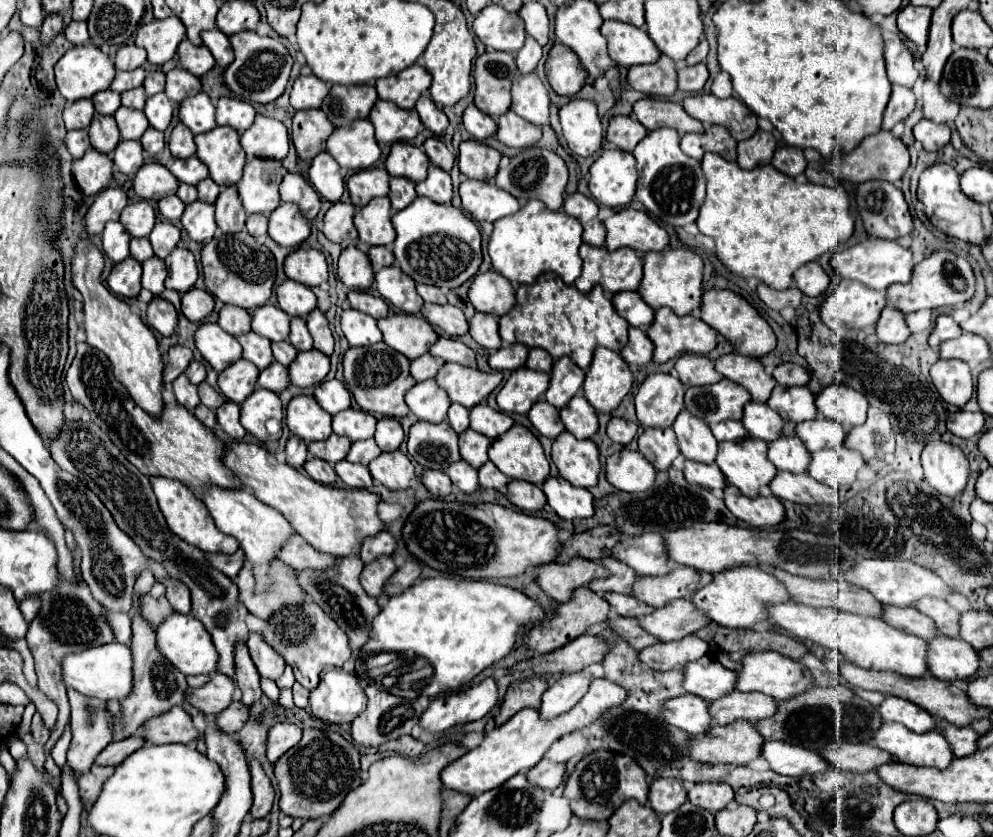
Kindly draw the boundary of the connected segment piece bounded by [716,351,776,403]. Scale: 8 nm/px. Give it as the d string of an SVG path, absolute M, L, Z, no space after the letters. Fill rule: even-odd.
M736 351L718 357L716 371L726 379L742 385L758 403L766 403L776 385L774 377L766 375L762 363L756 357L746 357Z

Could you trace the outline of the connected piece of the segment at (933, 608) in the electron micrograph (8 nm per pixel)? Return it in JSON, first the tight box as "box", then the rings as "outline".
{"box":[914,597,960,637],"outline":[[[928,597],[928,599],[918,599],[914,603],[914,607],[918,611],[922,611],[924,615],[928,615],[934,623],[940,635],[946,637],[958,637],[958,617],[960,613],[956,609],[952,609],[944,599],[936,599],[936,597]]]}

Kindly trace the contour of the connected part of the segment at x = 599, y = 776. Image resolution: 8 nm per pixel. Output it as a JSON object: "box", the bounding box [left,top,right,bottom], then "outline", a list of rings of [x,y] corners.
{"box":[564,751,648,819],"outline":[[[592,751],[590,755],[582,757],[574,771],[568,775],[564,797],[570,801],[572,813],[580,819],[608,819],[624,801],[636,799],[642,805],[648,801],[648,783],[646,773],[634,759],[628,755],[614,753],[614,751]]]}

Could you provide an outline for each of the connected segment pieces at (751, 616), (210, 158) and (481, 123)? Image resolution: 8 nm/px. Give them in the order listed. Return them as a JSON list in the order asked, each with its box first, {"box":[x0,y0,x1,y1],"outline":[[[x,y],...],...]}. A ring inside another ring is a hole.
[{"box":[690,565,790,629],"outline":[[[738,565],[738,567],[728,567],[726,571],[714,573],[712,583],[700,587],[690,595],[690,601],[694,607],[704,613],[710,621],[722,625],[722,627],[740,627],[740,629],[750,629],[760,621],[768,621],[768,615],[764,611],[766,603],[778,603],[790,599],[784,585],[774,579],[768,571],[752,565]]]},{"box":[194,127,246,187],"outline":[[[216,127],[208,133],[200,133],[194,137],[196,141],[196,157],[210,169],[210,177],[222,187],[222,185],[236,185],[242,177],[242,169],[246,163],[246,153],[240,145],[240,135],[232,131],[232,127]]]},{"box":[464,105,498,141],"outline":[[[468,105],[466,111],[464,111],[464,127],[468,129],[468,133],[476,141],[484,141],[484,139],[492,137],[496,133],[496,129],[498,129],[496,121],[490,115],[476,109],[474,105]]]}]

